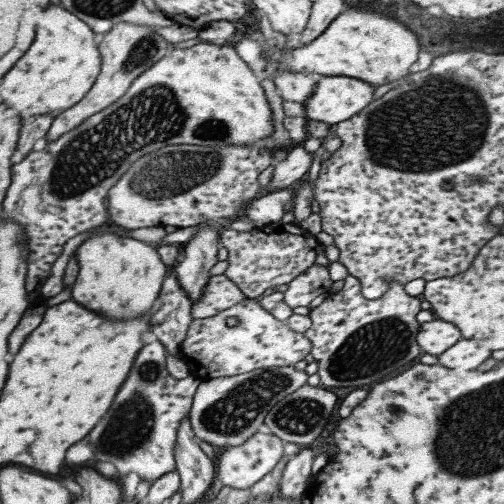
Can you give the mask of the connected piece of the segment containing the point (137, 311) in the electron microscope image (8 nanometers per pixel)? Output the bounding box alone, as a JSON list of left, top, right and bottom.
[71,232,170,322]

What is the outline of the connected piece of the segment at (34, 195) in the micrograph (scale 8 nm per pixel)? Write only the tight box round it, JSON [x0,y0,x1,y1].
[1,43,273,296]

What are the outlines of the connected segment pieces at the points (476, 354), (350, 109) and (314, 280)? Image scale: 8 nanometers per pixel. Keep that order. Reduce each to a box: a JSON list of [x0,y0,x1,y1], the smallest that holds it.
[[439,340,489,370],[304,76,375,124],[282,263,331,309]]

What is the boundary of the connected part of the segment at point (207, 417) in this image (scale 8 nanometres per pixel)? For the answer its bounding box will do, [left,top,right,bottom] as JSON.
[188,367,307,450]

